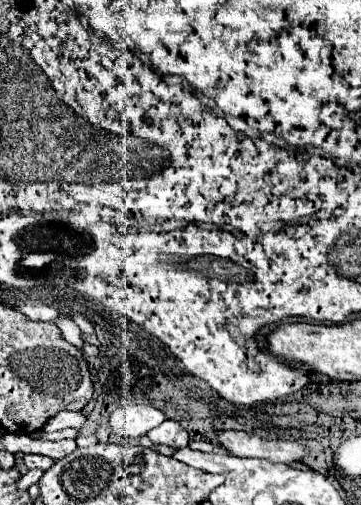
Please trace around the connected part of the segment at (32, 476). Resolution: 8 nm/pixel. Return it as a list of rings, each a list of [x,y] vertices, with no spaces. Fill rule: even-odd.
[[[34,469],[34,471],[28,471],[20,481],[18,481],[18,489],[28,489],[32,483],[36,483],[40,477],[44,475],[42,469]]]

